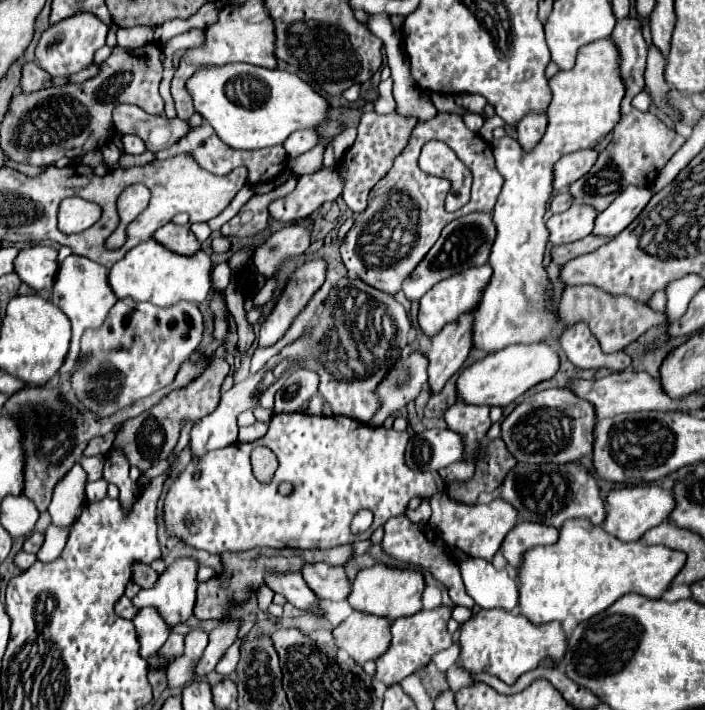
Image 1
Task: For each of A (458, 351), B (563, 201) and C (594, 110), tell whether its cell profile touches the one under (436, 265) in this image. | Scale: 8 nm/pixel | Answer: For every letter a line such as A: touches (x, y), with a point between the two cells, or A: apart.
A: apart
B: apart
C: touches (494, 238)

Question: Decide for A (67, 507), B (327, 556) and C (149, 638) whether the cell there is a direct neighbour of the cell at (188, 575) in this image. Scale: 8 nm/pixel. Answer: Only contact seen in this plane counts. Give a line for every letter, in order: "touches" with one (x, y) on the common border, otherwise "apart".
A: apart
B: touches (195, 598)
C: touches (157, 612)

